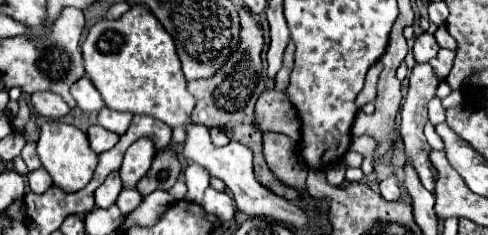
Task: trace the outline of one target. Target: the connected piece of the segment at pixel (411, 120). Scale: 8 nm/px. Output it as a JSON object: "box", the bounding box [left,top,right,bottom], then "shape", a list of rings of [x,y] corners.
{"box":[399,63,441,193],"shape":[[[415,63],[413,71],[411,71],[411,77],[409,77],[409,91],[407,91],[405,103],[401,107],[401,127],[399,127],[401,139],[405,143],[407,163],[415,169],[419,181],[431,193],[435,191],[435,167],[429,161],[429,149],[431,147],[429,147],[429,143],[427,143],[427,139],[423,135],[423,127],[425,127],[425,121],[427,121],[427,103],[433,99],[439,83],[441,83],[441,79],[437,77],[437,73],[433,71],[433,67],[429,63]]]}

